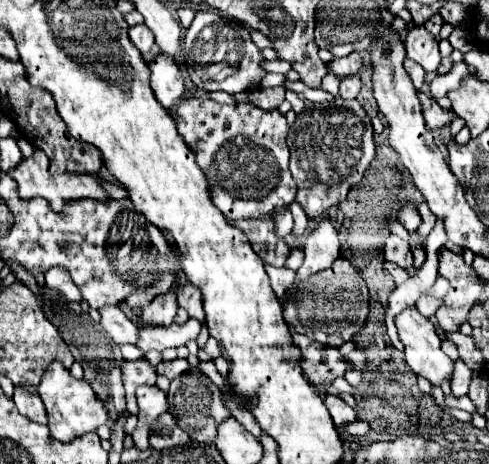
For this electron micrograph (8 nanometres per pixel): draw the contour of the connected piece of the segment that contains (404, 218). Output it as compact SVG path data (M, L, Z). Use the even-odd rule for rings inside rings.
M402 205L402 207L400 207L400 213L396 215L396 219L398 219L406 229L408 229L408 233L410 233L412 241L414 241L418 247L426 249L426 243L420 239L418 231L416 231L416 229L420 227L420 223L422 223L418 209L416 209L414 205Z

